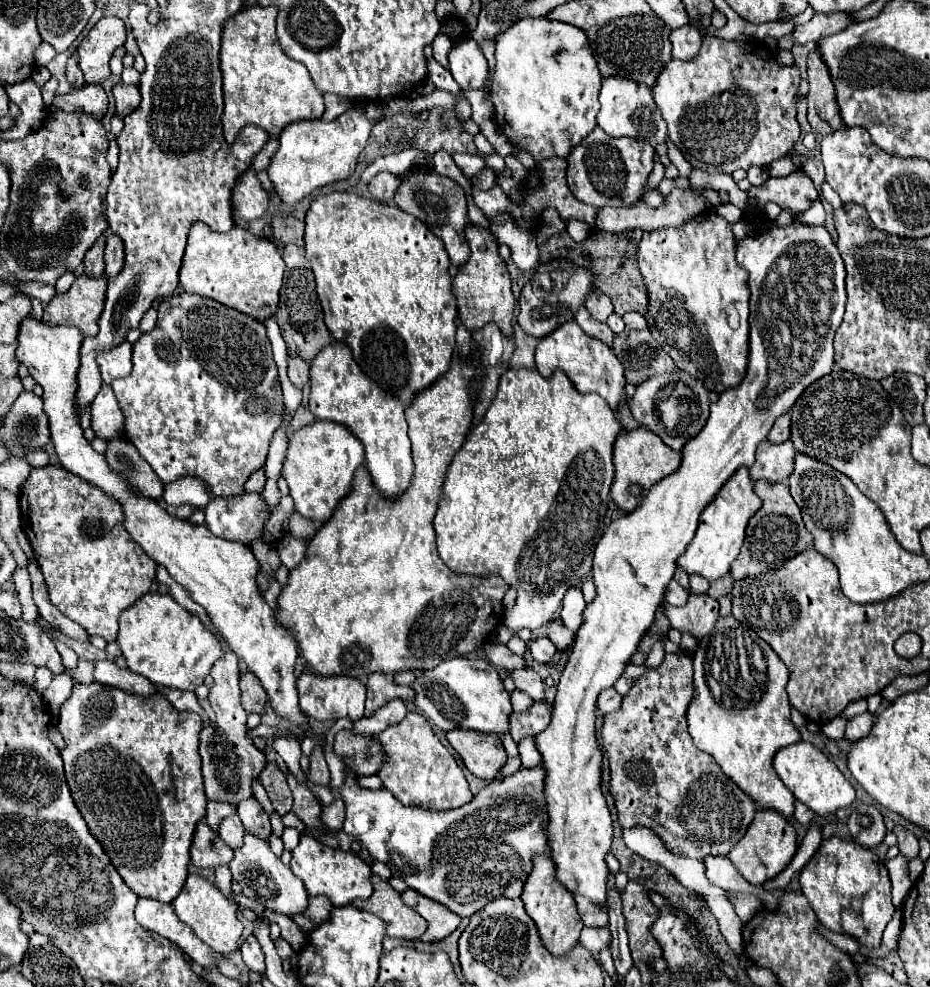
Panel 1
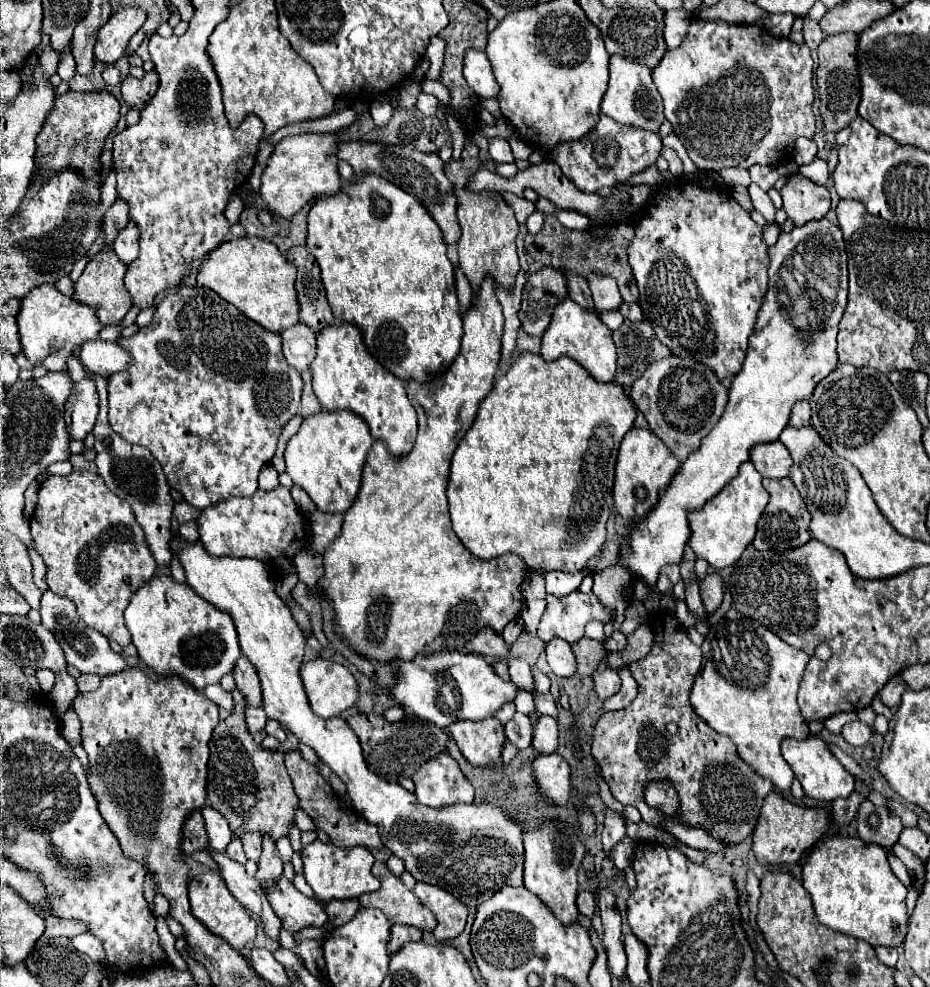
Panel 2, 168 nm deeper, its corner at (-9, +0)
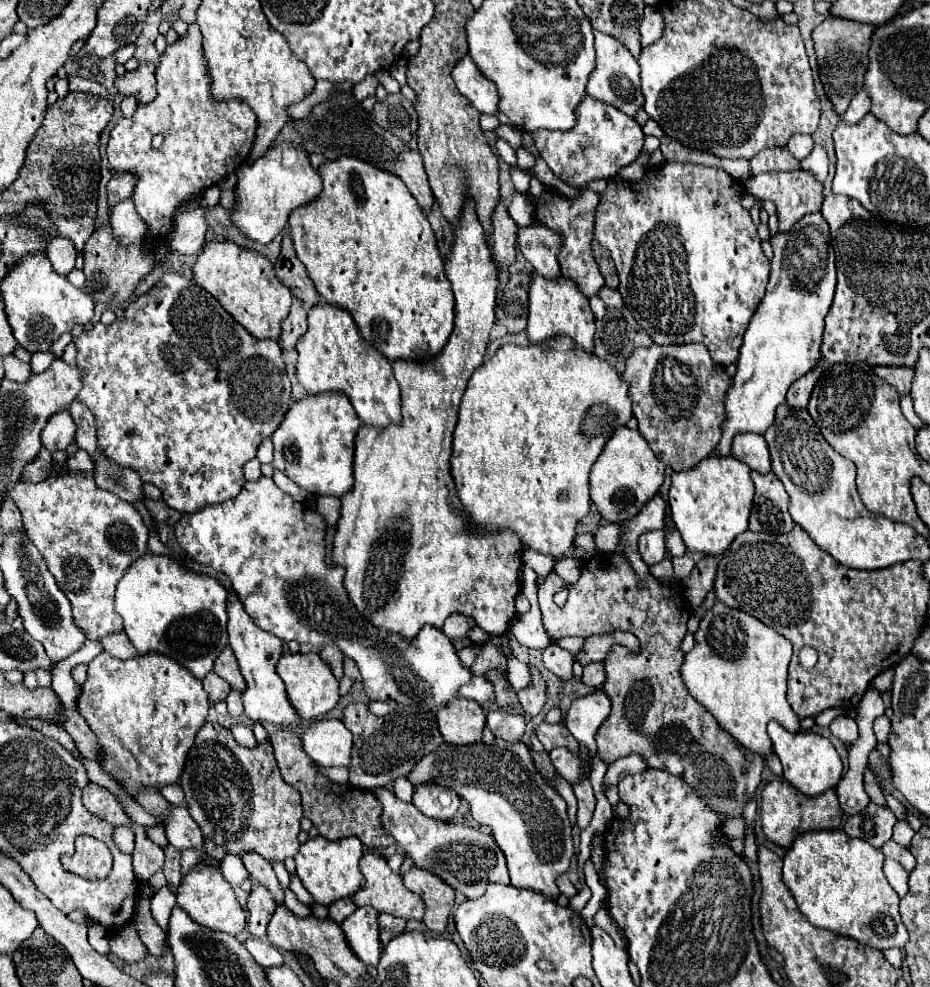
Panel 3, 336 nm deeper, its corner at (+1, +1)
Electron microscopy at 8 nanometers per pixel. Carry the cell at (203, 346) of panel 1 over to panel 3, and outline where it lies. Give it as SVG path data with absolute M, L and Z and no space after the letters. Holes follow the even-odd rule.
M169 272L169 274L163 274L163 278L161 278L161 280L159 280L159 282L157 282L157 284L155 284L155 286L153 286L153 288L151 288L151 290L149 290L149 292L145 292L145 294L141 294L141 296L139 296L139 298L137 298L137 300L135 300L135 302L131 302L131 304L129 304L129 306L127 306L127 308L131 308L131 310L125 310L125 314L123 314L123 318L117 318L117 320L115 320L115 322L113 322L113 324L103 324L103 322L95 322L95 324L93 324L93 326L91 326L91 328L89 328L89 330L85 330L85 332L83 332L83 334L81 334L81 336L77 336L77 338L75 338L75 340L73 340L73 342L75 342L75 348L77 348L77 368L79 368L79 370L83 370L83 388L81 388L81 392L79 392L79 394L77 394L77 400L81 400L81 402L83 402L83 404L85 404L85 406L87 406L87 408L89 408L89 410L91 410L91 412L93 412L93 416L95 416L95 424L97 424L97 448L99 448L99 450L101 450L101 452L103 452L103 454L105 454L105 456L107 456L107 458L109 458L109 460L111 460L111 462L115 462L115 464L119 464L119 466L121 466L121 468L131 468L131 470L135 470L135 472L137 472L137 474L139 474L139 478L141 478L141 480L143 480L143 482L151 482L151 484L153 484L153 486L157 486L157 488L159 488L159 490L161 490L161 498L163 498L163 500L165 500L165 504L167 504L167 506L171 506L171 508L175 508L175 510L177 510L177 512L181 512L181 514L185 514L185 512L197 512L197 510L201 510L201 508L203 508L203 506L207 506L207 504L217 504L217 502L225 502L225 500L229 500L229 498L233 498L233 496L237 496L237 492L239 492L239 490L241 490L241 488L243 488L243 482L245 482L245 478L243 478L243 464L245 464L245 462L247 462L247 460L251 460L251 458L255 458L255 454L257 454L257 448L259 448L259 444L261 444L261 442L263 442L263 438L267 438L267 436L269 436L269 434L273 434L273 430L275 430L275 428L277 428L277 426L279 426L279 424L281 424L281 420L283 420L283 416L285 416L285 412L287 412L287 410L289 410L289 402L291 402L291 382L289 382L289 378L287 378L287 374L285 374L285 364L283 364L283 360L281 360L281 348L279 348L279 344L277 344L277 342L275 342L275 340L257 340L257 338L253 338L253 336L251 336L251 334L249 334L249 332L247 332L247 330L245 330L245 328L243 328L243 326L239 326L239 324L237 324L237 322L235 322L235 320L233 320L233 318L231 318L231 316L229 316L229 314L227 314L227 312L225 312L225 310L223 310L223 308L221 308L221 306L219 306L219 304L217 304L217 300L215 300L215 298L213 298L213 296L211 296L211 294L209 294L209 292L207 292L207 290L203 290L203 288L201 288L201 286L197 286L197 284L195 284L195 282L193 282L193 280L189 280L189 278L183 278L183 276L181 276L181 274L175 274L175 272ZM197 304L199 304L199 306L197 306ZM209 314L211 314L211 316L213 316L213 318L211 318L211 316L209 316ZM209 318L211 318L211 322L209 322ZM217 322L221 322L221 324L227 324L227 326L229 326L229 324L231 324L231 330L221 330L221 332L215 332L215 328L213 328L213 324L217 324ZM201 326L209 326L209 328L207 328L207 332L203 332L203 334L205 334L205 336L207 336L207 340L205 340L205 336L203 336L203 334L201 334ZM227 332L229 332L229 334L227 334ZM199 334L201 334L201 336L199 336ZM203 340L205 340L205 342L209 342L209 346L207 346L207 344L205 344L205 342L203 342ZM199 342L201 342L201 344L199 344ZM169 348L177 348L177 350L179 350L179 352L183 352L183 356L185 356L185 358L187 358L187 360L189 360L189 364L187 364L187 366L189 366L189 368L187 368L187 370L181 370L181 368L179 368L179 366L177 366L177 362L175 362L175 358L171 358L171 354L169 354ZM235 376L239 376L239 378L237 378L237 380L235 380Z

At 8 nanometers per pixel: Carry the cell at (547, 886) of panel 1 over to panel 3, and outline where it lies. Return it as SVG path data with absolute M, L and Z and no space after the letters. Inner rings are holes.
M495 738L491 746L483 742L467 746L441 744L437 750L425 754L405 778L413 786L429 784L431 780L465 798L471 816L491 830L505 854L511 884L537 890L543 896L557 900L559 890L555 876L563 874L573 858L571 824L567 820L565 800L537 772L527 744L521 740L507 742L503 738Z

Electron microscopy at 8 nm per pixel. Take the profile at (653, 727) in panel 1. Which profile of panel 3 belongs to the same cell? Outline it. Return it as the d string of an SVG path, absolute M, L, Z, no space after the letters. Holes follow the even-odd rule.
M597 554L591 560L587 560L581 568L581 576L573 584L565 584L563 578L559 578L555 572L549 572L539 586L539 606L543 612L543 624L547 634L553 640L559 640L563 636L579 636L587 638L593 634L611 634L615 630L627 630L633 632L639 638L639 652L631 652L629 648L615 644L609 650L609 656L605 658L605 674L607 680L601 686L601 690L611 700L611 714L597 730L597 748L603 758L603 762L613 762L621 756L629 754L641 754L649 768L667 770L673 774L683 774L689 786L693 786L701 798L715 810L725 812L727 816L741 816L743 808L749 798L753 798L763 772L763 758L755 752L747 750L745 746L737 744L733 736L729 736L727 730L719 726L719 722L711 716L709 710L705 710L687 690L683 678L681 678L681 640L687 632L687 618L689 618L689 602L683 592L683 586L677 582L659 582L653 576L647 576L641 580L635 570L631 568L629 558L621 554ZM567 588L569 598L563 608L559 608L553 602L553 594Z

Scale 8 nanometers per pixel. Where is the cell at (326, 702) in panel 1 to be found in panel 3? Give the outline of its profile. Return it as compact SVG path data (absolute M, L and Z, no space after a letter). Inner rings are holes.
M299 652L299 654L281 656L281 660L277 662L277 674L285 682L287 698L301 720L309 720L309 722L319 720L339 702L339 682L333 676L329 664L321 660L317 652L309 652L309 654Z

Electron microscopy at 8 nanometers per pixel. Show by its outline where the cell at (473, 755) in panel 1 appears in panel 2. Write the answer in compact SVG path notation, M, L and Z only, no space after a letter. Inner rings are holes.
M487 717L477 723L455 721L455 725L449 725L449 733L471 765L487 769L501 763L501 751L507 737L499 719Z

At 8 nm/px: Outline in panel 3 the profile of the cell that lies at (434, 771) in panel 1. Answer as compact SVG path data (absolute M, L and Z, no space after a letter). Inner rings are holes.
M423 784L423 788L415 788L413 804L425 816L449 822L455 816L461 798L455 792L449 792L449 788L437 788L437 784Z

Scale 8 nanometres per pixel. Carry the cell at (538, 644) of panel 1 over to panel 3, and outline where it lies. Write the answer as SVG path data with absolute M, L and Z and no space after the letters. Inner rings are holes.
M555 642L543 650L543 662L545 662L545 668L551 670L561 680L571 680L573 678L573 672L571 672L573 656L567 650L559 648Z

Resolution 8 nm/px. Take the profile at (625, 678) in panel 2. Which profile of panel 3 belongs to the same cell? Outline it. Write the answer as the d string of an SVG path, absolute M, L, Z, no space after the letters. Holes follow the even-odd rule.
M591 692L583 698L573 700L573 704L567 710L565 716L565 726L567 730L583 744L587 744L587 748L593 752L595 748L595 734L597 728L601 726L601 722L609 716L609 698L605 696L605 692Z

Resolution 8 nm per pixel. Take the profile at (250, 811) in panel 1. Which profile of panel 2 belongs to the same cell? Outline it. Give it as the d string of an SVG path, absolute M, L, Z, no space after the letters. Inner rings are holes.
M263 835L263 853L261 853L259 871L255 877L265 887L265 885L271 885L281 873L283 873L283 861L279 857L275 839L271 835Z

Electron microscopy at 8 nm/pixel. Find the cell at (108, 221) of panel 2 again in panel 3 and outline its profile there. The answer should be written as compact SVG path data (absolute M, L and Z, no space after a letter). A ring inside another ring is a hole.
M115 172L109 186L107 186L107 194L109 194L109 204L117 204L123 198L129 198L133 194L137 182L137 174L135 172Z

